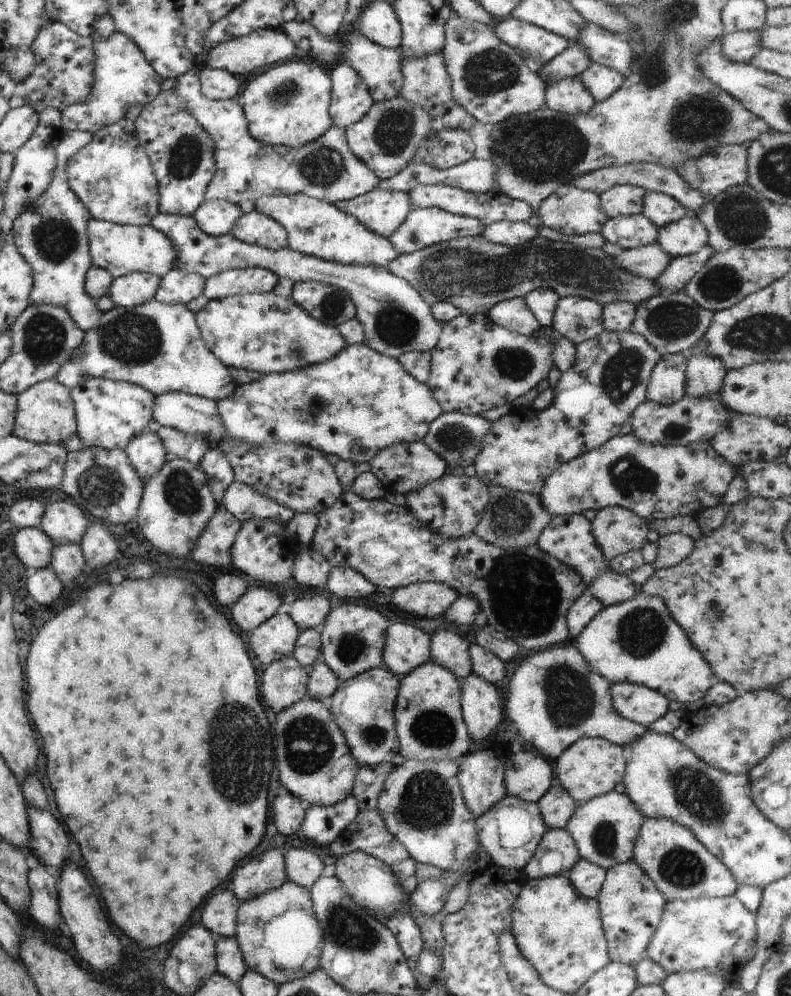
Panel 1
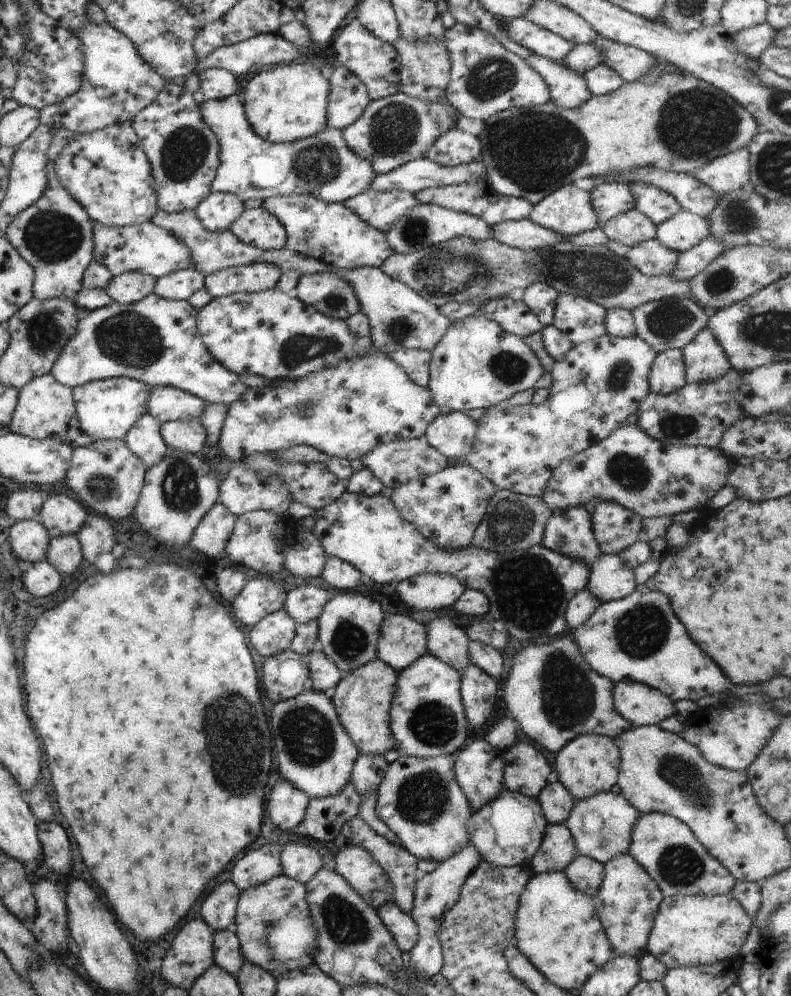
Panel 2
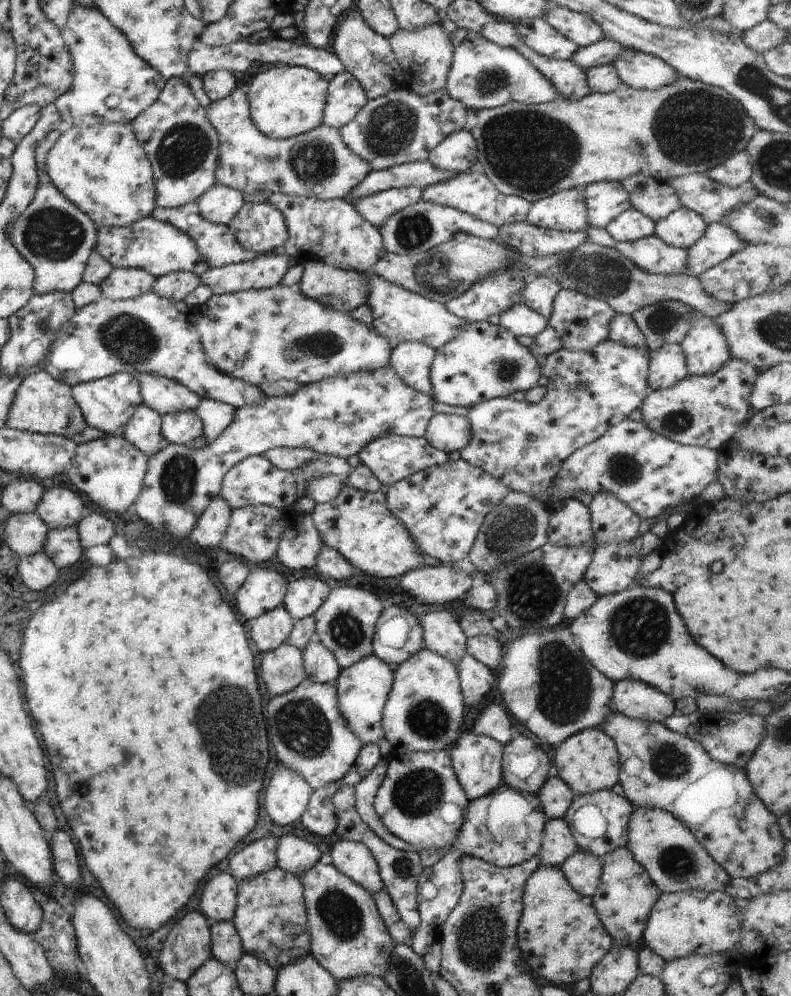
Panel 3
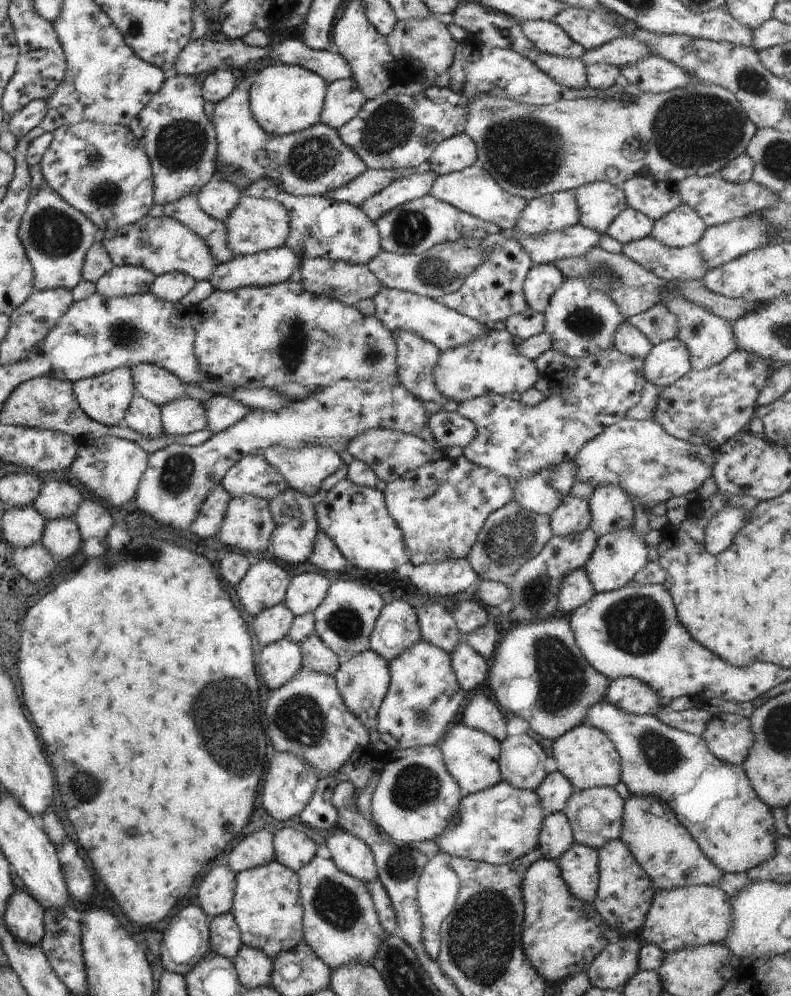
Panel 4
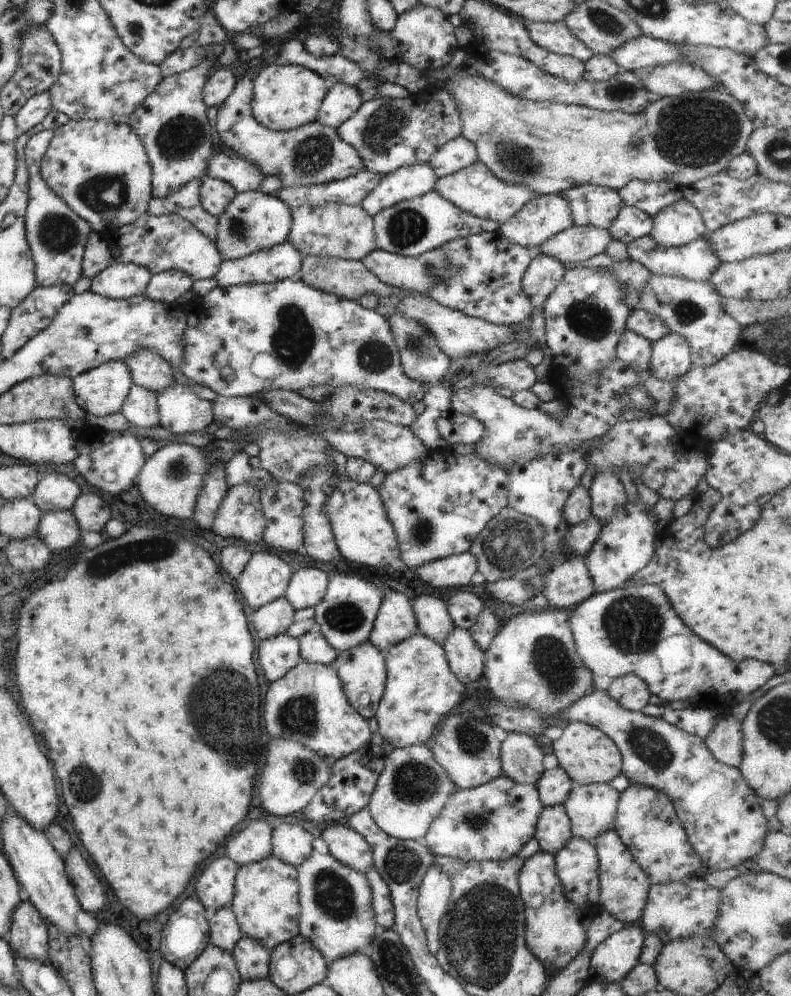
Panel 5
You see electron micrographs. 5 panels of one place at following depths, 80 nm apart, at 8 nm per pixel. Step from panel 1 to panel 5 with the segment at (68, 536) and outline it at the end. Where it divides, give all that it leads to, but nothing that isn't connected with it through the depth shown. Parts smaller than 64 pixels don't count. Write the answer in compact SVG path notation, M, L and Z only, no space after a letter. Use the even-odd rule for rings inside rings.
M48 471L39 475L37 486L26 498L31 500L41 513L53 510L70 510L81 492L79 486L65 474Z

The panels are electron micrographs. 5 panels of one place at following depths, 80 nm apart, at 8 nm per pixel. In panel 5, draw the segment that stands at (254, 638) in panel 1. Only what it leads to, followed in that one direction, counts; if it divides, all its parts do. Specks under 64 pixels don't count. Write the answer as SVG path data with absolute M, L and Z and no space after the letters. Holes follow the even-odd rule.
M284 597L257 608L251 614L255 634L263 641L271 636L286 633L289 624L293 622L293 612L293 608Z

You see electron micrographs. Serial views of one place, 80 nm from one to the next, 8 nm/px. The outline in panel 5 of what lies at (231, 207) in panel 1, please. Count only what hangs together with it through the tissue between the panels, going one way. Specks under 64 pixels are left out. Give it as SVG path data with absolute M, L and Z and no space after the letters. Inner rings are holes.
M207 176L200 180L199 205L210 216L219 216L235 194L235 190L227 182Z

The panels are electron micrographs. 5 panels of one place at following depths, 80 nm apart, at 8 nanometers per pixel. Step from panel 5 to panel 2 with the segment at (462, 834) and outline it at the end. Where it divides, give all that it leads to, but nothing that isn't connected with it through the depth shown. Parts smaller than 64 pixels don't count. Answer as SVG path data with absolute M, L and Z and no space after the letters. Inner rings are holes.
M503 786L496 798L472 811L465 822L465 832L468 844L477 850L480 859L497 867L515 867L530 865L541 843L545 826L546 821L535 799Z

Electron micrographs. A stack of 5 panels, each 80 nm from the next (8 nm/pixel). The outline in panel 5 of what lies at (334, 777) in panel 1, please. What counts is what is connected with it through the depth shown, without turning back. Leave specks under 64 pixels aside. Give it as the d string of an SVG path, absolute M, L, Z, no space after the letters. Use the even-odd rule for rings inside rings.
M300 659L285 676L270 683L263 702L263 724L271 738L297 740L297 744L325 758L327 764L333 765L335 760L360 751L370 743L367 722L347 702L343 684L329 666Z

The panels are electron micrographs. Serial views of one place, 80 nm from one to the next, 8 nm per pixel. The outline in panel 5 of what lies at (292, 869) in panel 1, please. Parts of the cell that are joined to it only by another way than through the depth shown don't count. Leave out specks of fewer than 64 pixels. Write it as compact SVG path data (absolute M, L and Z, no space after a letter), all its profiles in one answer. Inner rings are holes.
M275 825L271 830L271 855L296 868L309 857L312 840L311 834L300 826Z

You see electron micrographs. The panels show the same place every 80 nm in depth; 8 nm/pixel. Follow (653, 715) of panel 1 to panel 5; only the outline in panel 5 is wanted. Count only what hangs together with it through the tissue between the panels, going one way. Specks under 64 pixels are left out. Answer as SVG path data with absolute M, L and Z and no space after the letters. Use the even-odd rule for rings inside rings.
M625 674L611 680L606 692L621 708L637 712L648 704L650 696L647 686L635 674Z

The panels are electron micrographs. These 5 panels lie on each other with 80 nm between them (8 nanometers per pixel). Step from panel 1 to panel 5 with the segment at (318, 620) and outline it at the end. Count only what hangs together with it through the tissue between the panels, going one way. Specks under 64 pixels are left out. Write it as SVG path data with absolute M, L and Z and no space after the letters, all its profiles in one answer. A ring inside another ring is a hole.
M299 568L289 578L284 598L293 611L315 607L323 594L328 582L325 572L317 568Z

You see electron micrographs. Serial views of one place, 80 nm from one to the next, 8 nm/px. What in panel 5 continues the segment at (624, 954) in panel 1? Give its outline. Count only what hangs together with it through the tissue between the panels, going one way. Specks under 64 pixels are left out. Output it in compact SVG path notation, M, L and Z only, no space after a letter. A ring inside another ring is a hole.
M614 830L599 834L592 843L598 859L599 900L597 903L607 914L621 920L623 925L638 923L643 911L647 891L652 884L642 872L629 850L620 842Z

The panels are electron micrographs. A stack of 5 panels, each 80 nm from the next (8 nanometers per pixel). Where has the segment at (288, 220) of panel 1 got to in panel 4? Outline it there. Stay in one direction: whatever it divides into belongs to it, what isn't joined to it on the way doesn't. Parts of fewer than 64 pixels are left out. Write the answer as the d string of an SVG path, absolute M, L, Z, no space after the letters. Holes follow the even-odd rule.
M281 190L275 192L272 200L279 202L287 212L289 234L285 245L300 260L320 257L351 265L365 265L380 250L375 224L357 206L335 202L324 196L289 195Z

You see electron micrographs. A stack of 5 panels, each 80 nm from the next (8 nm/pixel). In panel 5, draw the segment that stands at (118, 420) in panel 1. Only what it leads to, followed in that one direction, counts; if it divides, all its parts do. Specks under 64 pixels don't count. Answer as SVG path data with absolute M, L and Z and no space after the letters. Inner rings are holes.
M119 360L105 362L71 378L74 402L81 411L93 416L109 416L121 411L131 389L128 369Z

